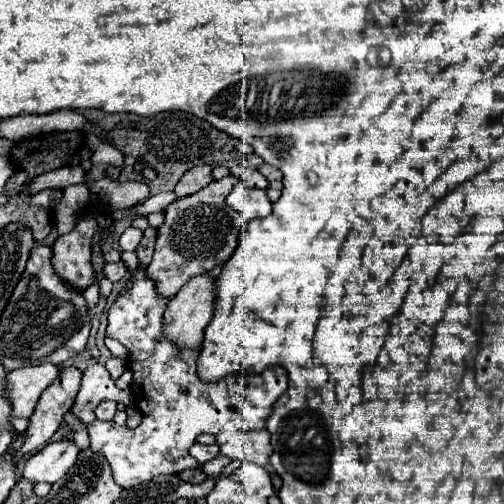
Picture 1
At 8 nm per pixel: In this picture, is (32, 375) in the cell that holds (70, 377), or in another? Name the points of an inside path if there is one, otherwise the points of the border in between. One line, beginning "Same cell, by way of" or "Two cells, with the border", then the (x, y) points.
Two cells, with the border (25, 433), (41, 394), (59, 377), (60, 369)

